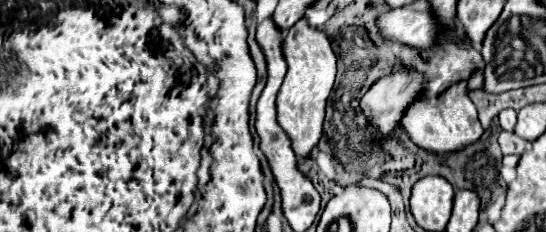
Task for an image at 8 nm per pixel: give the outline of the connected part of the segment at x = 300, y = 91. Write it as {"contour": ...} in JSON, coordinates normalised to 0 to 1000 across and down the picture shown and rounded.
{"contour":[[[549,82],[520,159],[520,254],[527,272],[527,315],[505,418],[509,530],[531,591],[542,677],[568,677],[590,591],[597,435],[615,332],[615,237],[604,203],[601,151],[571,125],[557,82]]]}

